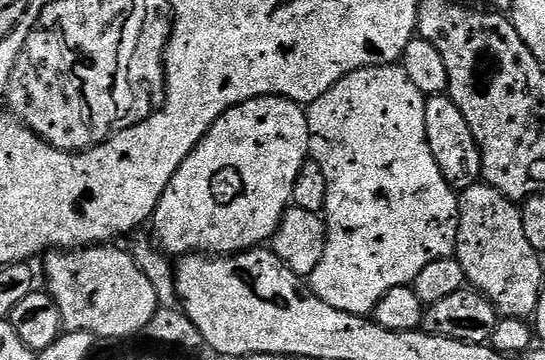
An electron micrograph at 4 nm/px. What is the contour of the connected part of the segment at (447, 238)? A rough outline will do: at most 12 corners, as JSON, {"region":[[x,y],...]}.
{"region":[[400,64],[307,107],[327,178],[307,278],[372,314],[454,256],[458,194]]}

